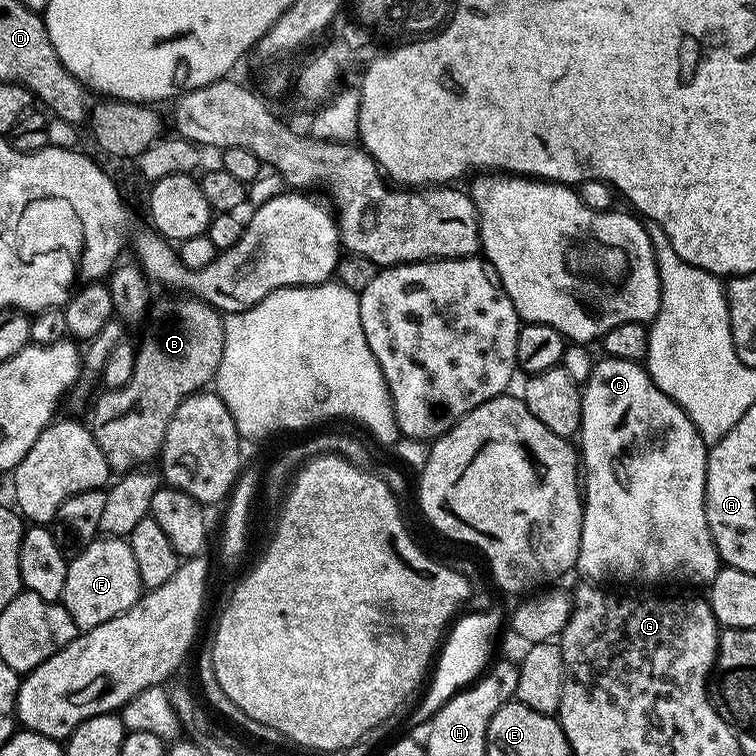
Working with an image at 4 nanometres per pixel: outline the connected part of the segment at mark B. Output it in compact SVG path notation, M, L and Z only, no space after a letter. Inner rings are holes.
M164 294L149 307L148 329L138 340L134 374L126 386L101 391L92 408L90 427L98 450L113 473L151 465L159 457L166 426L187 396L207 389L222 362L224 316L197 296ZM160 300L160 301L159 301Z

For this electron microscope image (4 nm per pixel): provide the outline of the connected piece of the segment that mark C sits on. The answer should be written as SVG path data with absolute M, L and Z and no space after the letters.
M613 356L597 359L592 366L590 378L582 386L580 393L582 402L582 418L580 419L580 440L578 452L582 457L584 502L584 521L582 522L582 542L580 553L576 559L576 568L581 577L592 582L607 582L612 584L704 584L711 585L713 578L722 567L720 555L716 553L716 543L706 522L704 509L704 487L706 486L706 466L708 465L708 448L706 441L701 438L700 431L690 422L688 415L676 405L670 397L662 394L658 386L650 378L647 367L634 360L623 360Z

